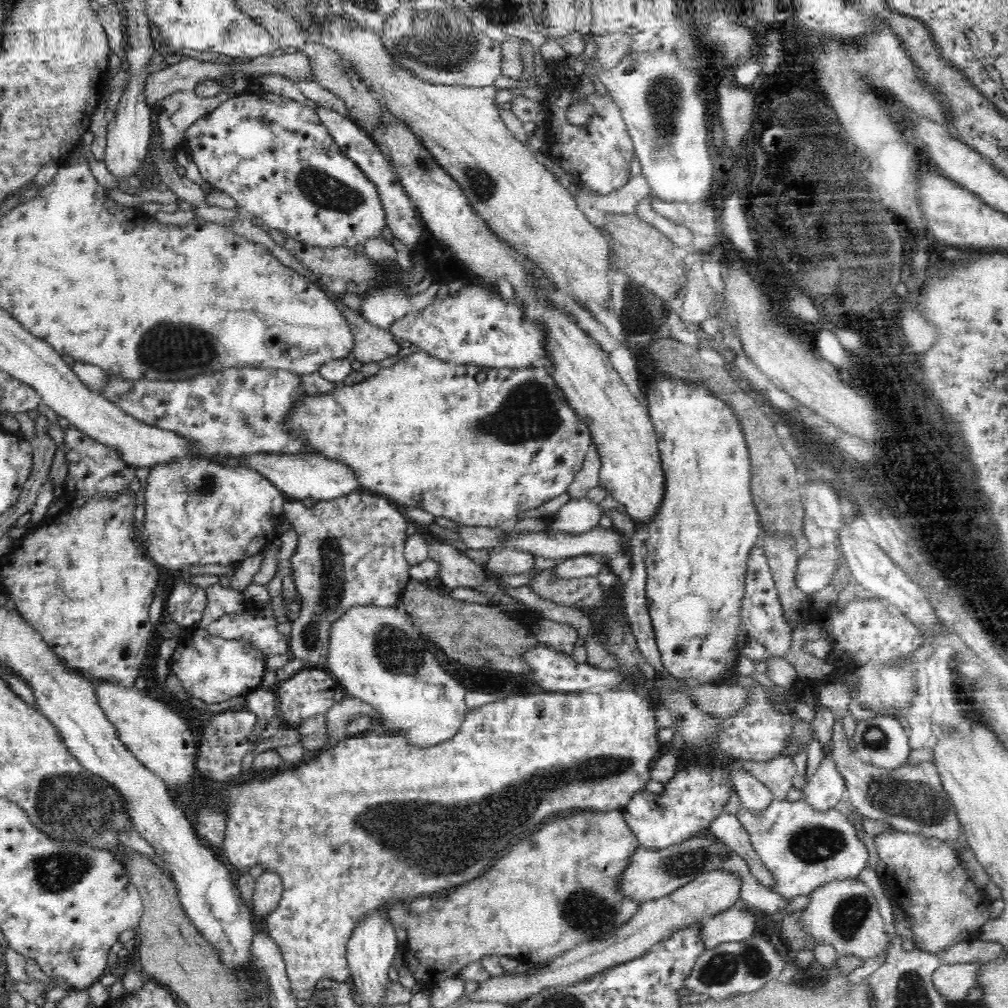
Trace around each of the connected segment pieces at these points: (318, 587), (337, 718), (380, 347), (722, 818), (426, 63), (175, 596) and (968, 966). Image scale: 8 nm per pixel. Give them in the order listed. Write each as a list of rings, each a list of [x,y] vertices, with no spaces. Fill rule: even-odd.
[[[368,489],[332,501],[318,501],[312,508],[306,508],[300,499],[289,498],[284,501],[283,515],[297,532],[297,543],[287,566],[292,570],[297,596],[300,596],[298,618],[294,620],[287,640],[289,655],[306,662],[307,667],[324,669],[330,650],[332,624],[336,620],[354,606],[388,608],[399,605],[411,580],[411,564],[405,559],[407,518],[398,504]]]
[[[343,698],[340,702],[335,702],[333,707],[326,713],[328,721],[328,731],[332,741],[344,740],[348,737],[348,722],[352,716],[370,715],[374,718],[375,710],[366,702],[359,698]]]
[[[327,291],[326,293],[336,301],[336,305],[340,306],[342,313],[348,318],[348,323],[354,331],[352,352],[358,362],[370,364],[370,362],[382,362],[386,358],[396,358],[401,347],[390,330],[378,328],[372,321],[366,320],[361,313],[346,306],[340,296]]]
[[[722,813],[712,822],[709,831],[713,833],[714,838],[723,840],[731,852],[735,852],[747,862],[749,871],[762,886],[769,889],[776,886],[776,877],[762,863],[758,851],[754,849],[754,845],[750,841],[750,833],[746,831],[737,815]]]
[[[447,4],[442,8],[442,14],[438,12],[420,12],[415,16],[412,36],[391,43],[391,54],[394,59],[404,65],[410,67],[418,77],[424,77],[433,83],[452,83],[452,85],[462,86],[490,86],[496,82],[496,78],[502,76],[502,46],[498,40],[486,36],[484,32],[480,32],[474,26],[474,20],[460,12],[462,8],[456,8],[454,4]]]
[[[184,577],[175,582],[166,606],[165,611],[178,625],[184,628],[196,625],[206,610],[206,590],[188,582],[187,577]]]
[[[978,962],[942,964],[932,975],[932,982],[947,1003],[962,1001],[978,985],[983,966]]]

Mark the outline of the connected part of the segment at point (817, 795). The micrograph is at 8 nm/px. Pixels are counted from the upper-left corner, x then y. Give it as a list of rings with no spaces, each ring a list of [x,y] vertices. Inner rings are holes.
[[[824,756],[821,764],[808,783],[801,789],[802,798],[816,812],[836,809],[838,802],[846,797],[843,778],[836,768],[833,758]]]

